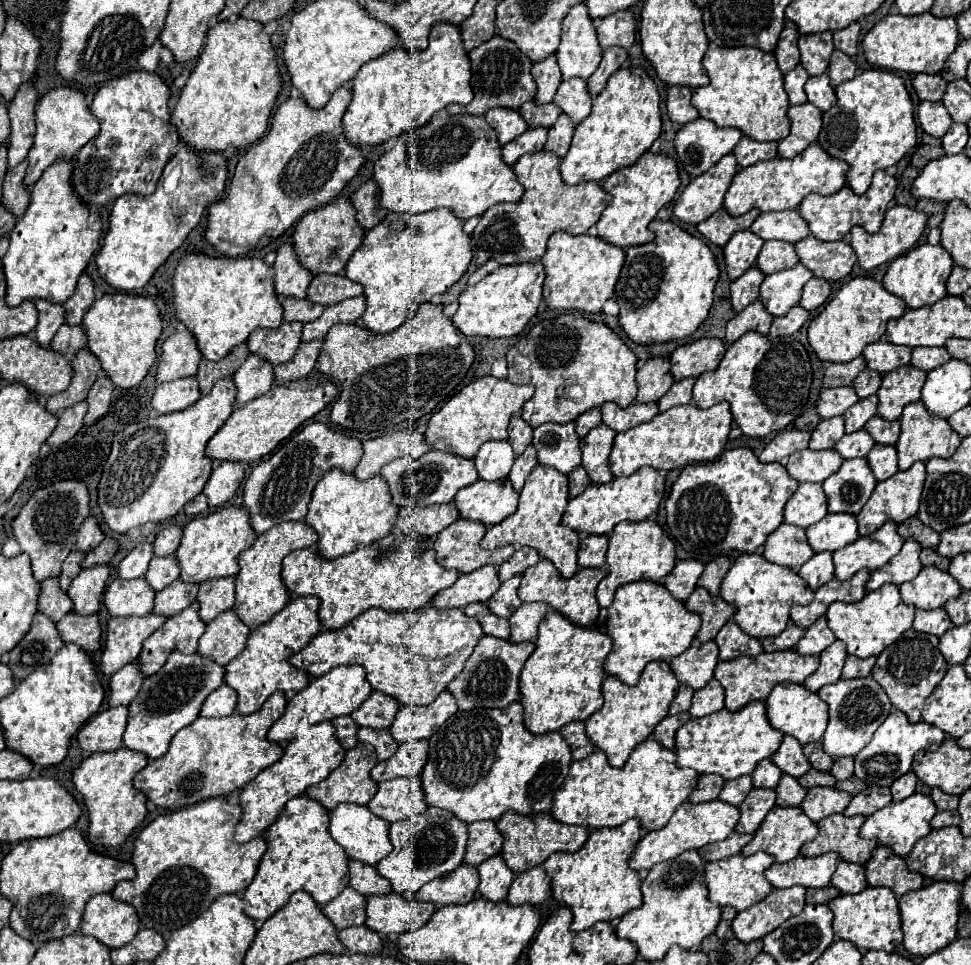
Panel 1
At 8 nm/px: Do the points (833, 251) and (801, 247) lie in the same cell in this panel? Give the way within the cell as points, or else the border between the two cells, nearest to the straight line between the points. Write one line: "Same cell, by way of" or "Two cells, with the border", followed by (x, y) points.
Same cell, by way of (818, 248)

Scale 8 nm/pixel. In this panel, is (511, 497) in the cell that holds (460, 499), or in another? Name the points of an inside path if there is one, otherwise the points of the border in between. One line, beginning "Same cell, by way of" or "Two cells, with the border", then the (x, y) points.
Same cell, by way of (489, 508), (500, 505)

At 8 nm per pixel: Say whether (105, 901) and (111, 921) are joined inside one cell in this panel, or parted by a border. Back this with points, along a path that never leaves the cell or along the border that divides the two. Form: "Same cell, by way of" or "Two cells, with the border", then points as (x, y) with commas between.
Same cell, by way of (110, 911)

